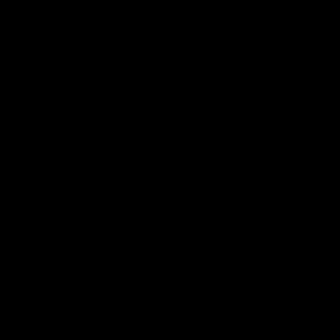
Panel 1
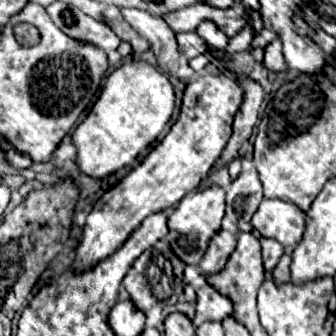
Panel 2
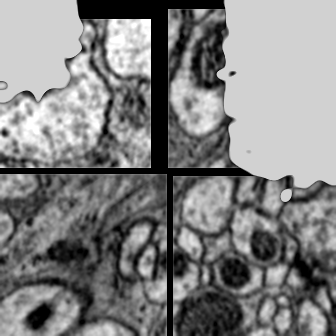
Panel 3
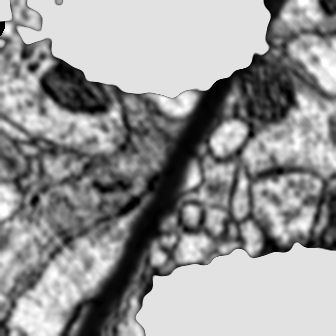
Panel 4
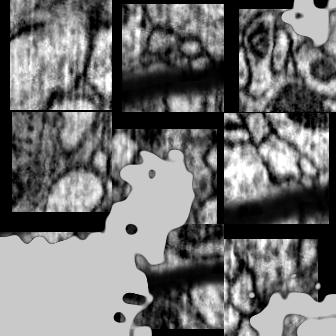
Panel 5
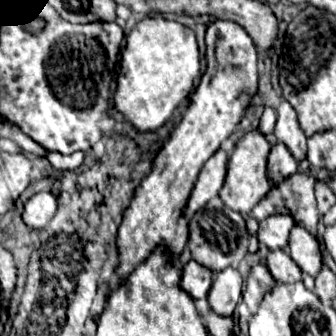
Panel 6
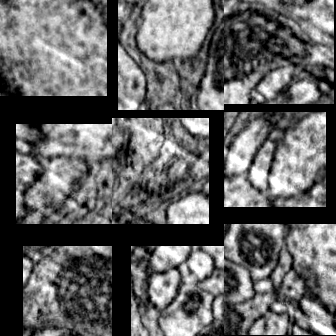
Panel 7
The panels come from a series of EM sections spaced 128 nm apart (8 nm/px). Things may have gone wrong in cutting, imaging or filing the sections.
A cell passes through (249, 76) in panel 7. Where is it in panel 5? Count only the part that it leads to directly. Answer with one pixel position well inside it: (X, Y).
(191, 101)

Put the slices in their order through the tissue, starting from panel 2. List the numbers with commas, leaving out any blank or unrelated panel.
2, 6, 4, 5, 3, 7

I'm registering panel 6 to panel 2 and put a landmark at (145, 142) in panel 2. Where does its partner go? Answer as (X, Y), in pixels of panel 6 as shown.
(174, 99)

